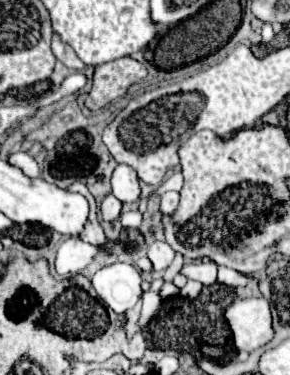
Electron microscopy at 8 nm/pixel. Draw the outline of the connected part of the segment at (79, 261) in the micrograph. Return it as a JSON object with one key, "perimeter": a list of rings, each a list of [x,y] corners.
{"perimeter":[[[70,237],[66,239],[58,253],[56,253],[56,273],[60,277],[68,277],[68,275],[76,275],[80,273],[84,267],[90,265],[90,261],[98,255],[98,247],[82,241],[80,237]]]}

